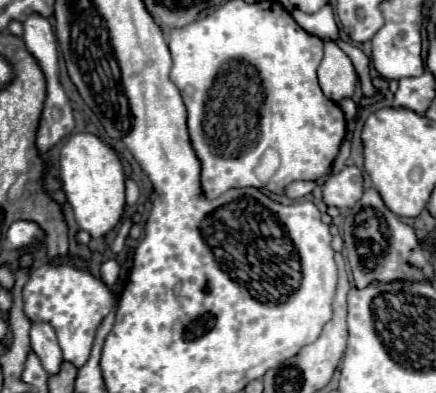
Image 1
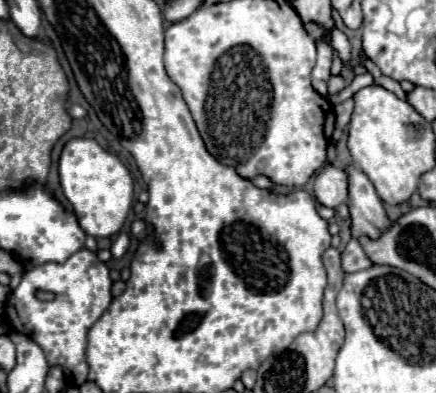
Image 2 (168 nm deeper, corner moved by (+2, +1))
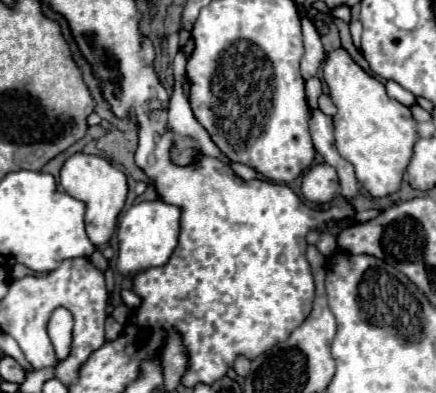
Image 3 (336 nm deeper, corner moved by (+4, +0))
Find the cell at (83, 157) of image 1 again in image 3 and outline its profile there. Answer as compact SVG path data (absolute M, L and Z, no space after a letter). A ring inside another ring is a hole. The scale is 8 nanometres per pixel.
M77 152L71 158L67 158L67 162L63 164L59 182L69 196L85 202L85 228L87 228L89 240L95 246L107 244L115 232L117 216L123 210L127 200L127 190L129 190L127 176L101 156L89 156L89 154Z

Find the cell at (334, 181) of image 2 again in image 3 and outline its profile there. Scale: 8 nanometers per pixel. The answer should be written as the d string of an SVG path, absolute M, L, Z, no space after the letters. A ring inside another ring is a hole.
M315 164L303 176L301 192L309 202L331 204L339 192L339 178L333 166Z

